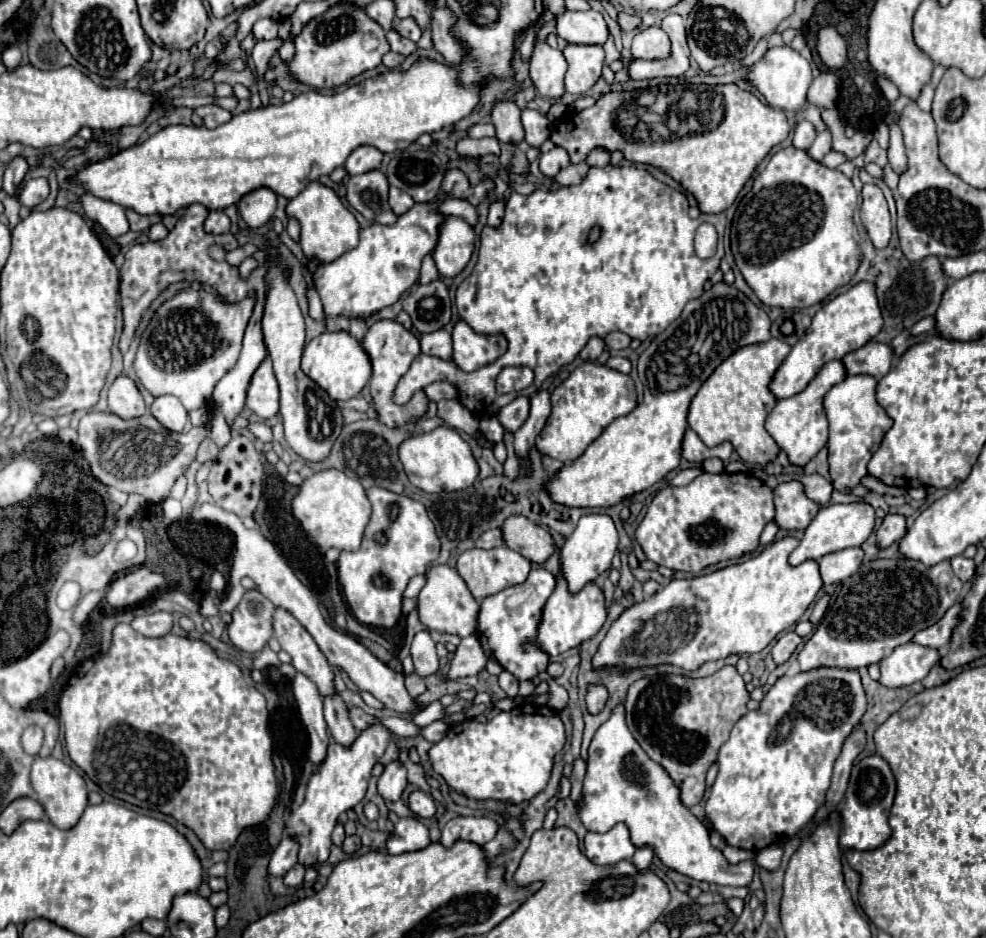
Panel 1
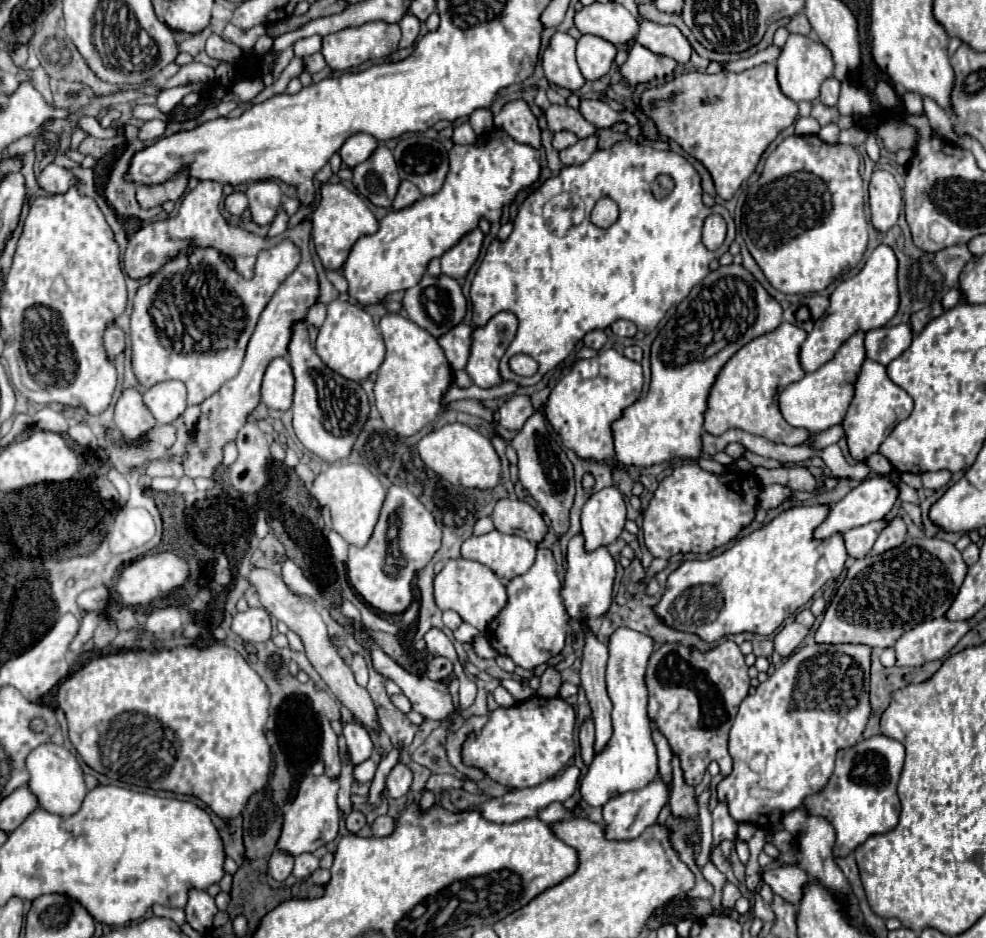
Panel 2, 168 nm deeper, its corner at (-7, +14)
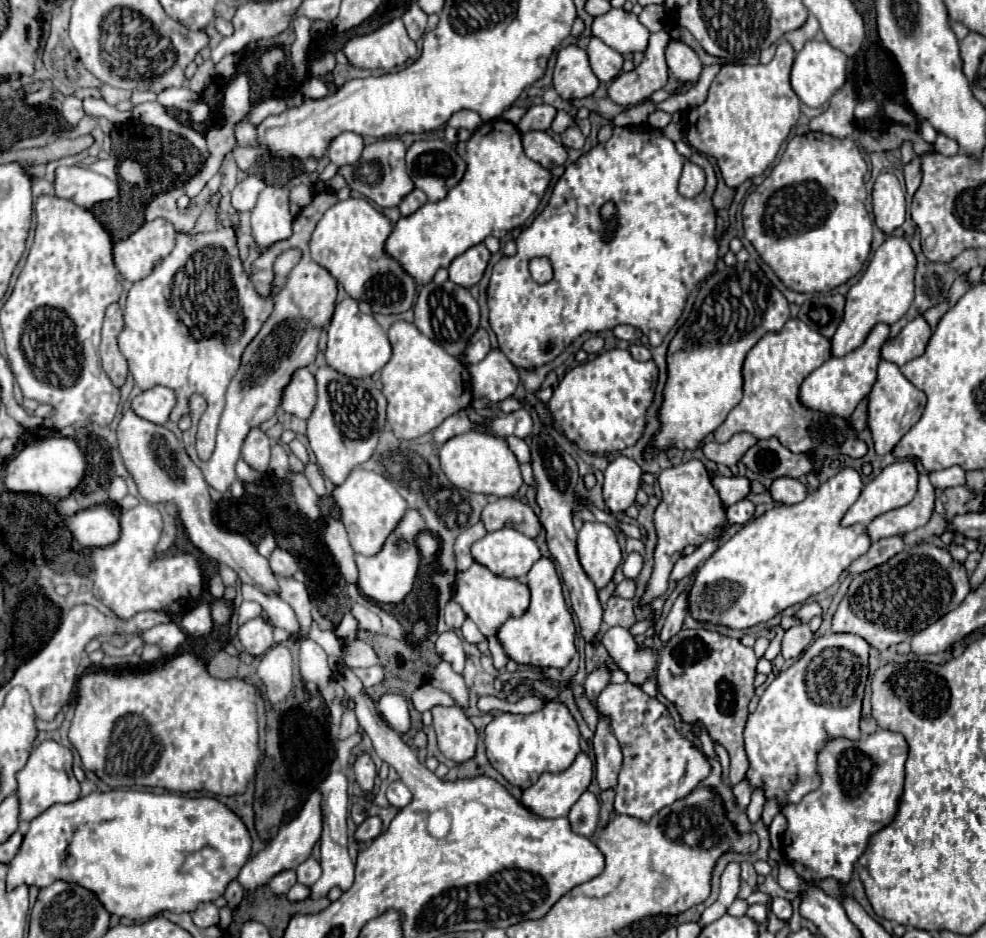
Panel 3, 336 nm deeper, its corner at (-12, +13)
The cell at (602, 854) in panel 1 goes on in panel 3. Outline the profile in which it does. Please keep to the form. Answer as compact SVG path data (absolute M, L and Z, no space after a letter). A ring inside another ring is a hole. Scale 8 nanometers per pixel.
M631 682L609 684L597 698L597 712L609 716L613 734L623 750L623 768L617 780L615 812L649 822L661 808L685 798L711 770L707 756L691 738L677 734L669 710Z

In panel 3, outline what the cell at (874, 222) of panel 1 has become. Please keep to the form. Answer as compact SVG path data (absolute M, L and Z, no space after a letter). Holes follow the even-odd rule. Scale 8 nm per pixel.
M879 174L873 186L873 214L875 224L891 234L905 222L905 194L895 174Z

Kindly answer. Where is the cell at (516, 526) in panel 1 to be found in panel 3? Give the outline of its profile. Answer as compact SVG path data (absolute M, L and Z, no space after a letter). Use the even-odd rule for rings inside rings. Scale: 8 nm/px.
M499 498L483 508L481 522L487 532L495 532L503 526L511 526L513 530L523 532L529 538L537 538L541 532L541 522L529 504L523 504L517 498Z

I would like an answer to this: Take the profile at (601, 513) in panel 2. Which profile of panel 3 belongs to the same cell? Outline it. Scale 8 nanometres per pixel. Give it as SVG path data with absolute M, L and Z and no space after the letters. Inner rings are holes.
M621 454L611 460L611 464L605 470L605 482L603 482L603 500L609 512L613 514L625 512L635 502L635 492L641 484L639 478L641 478L641 468L637 466L637 462Z

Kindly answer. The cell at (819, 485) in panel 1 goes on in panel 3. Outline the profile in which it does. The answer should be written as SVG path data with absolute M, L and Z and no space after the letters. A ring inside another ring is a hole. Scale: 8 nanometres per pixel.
M777 478L773 480L769 494L773 496L773 500L781 502L781 504L797 504L803 498L807 498L807 486L803 482L799 482L797 478Z

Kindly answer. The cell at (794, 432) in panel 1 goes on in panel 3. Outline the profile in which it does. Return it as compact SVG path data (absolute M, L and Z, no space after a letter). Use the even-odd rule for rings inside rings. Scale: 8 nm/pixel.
M875 324L869 332L867 340L853 352L841 358L829 358L823 366L813 370L801 384L799 400L807 410L823 412L823 414L835 414L837 418L849 418L855 410L855 406L869 394L875 378L877 378L877 364L881 360L879 350L883 342L889 336L887 324Z

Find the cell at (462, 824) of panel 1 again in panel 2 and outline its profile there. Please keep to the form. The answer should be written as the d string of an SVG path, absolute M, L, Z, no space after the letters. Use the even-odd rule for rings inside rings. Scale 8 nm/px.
M570 765L570 767L564 769L564 773L560 777L548 779L548 781L544 781L544 783L532 787L532 789L508 791L502 797L496 797L496 799L490 799L488 803L476 805L476 809L492 823L516 823L516 821L522 821L522 819L528 819L528 817L536 817L542 809L546 809L554 801L566 801L568 797L572 797L572 793L578 787L578 779L580 779L580 769Z

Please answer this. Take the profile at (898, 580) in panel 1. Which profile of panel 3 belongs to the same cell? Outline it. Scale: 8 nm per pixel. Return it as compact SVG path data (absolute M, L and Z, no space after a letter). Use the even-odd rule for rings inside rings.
M919 542L889 558L883 566L875 566L853 576L849 590L833 616L831 632L857 634L873 648L885 650L893 644L909 640L915 632L955 610L967 594L969 576L965 566L953 560L949 550L931 542Z

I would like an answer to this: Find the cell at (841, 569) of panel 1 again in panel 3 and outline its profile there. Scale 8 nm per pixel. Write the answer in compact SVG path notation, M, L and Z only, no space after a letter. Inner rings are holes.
M923 474L919 476L919 490L915 498L909 504L895 508L893 512L877 516L871 524L867 524L867 536L871 538L871 542L877 542L887 536L907 534L927 524L933 512L933 502L935 502L935 488L931 486L929 478Z

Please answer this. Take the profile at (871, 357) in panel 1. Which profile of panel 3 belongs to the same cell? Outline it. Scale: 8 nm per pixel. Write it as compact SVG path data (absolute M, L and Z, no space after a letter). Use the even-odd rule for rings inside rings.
M923 316L911 320L895 338L889 338L881 348L881 358L903 366L905 362L923 354L925 344L931 336L931 328Z

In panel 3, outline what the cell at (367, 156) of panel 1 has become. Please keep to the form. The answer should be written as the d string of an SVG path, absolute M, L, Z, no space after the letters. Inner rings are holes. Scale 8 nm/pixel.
M343 132L331 142L327 154L331 162L335 162L337 166L345 166L359 160L359 154L363 154L363 146L365 146L363 136L355 132Z

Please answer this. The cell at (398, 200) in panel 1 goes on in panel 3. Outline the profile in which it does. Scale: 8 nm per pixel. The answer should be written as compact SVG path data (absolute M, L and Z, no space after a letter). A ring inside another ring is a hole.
M415 188L415 190L411 190L403 200L401 200L401 204L399 204L399 210L401 210L401 216L409 216L409 214L413 214L419 206L423 206L427 202L427 196L423 194L423 190L419 190L419 188Z

